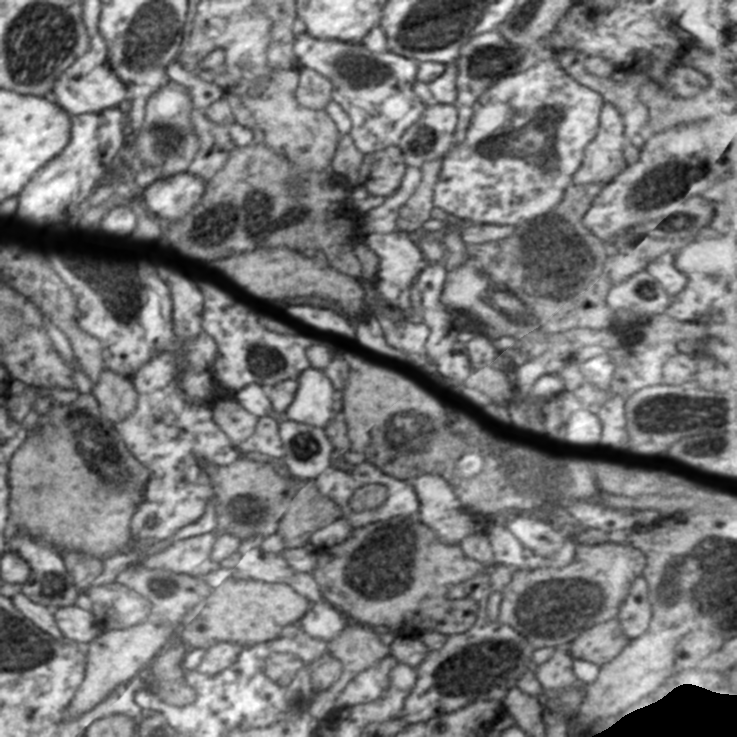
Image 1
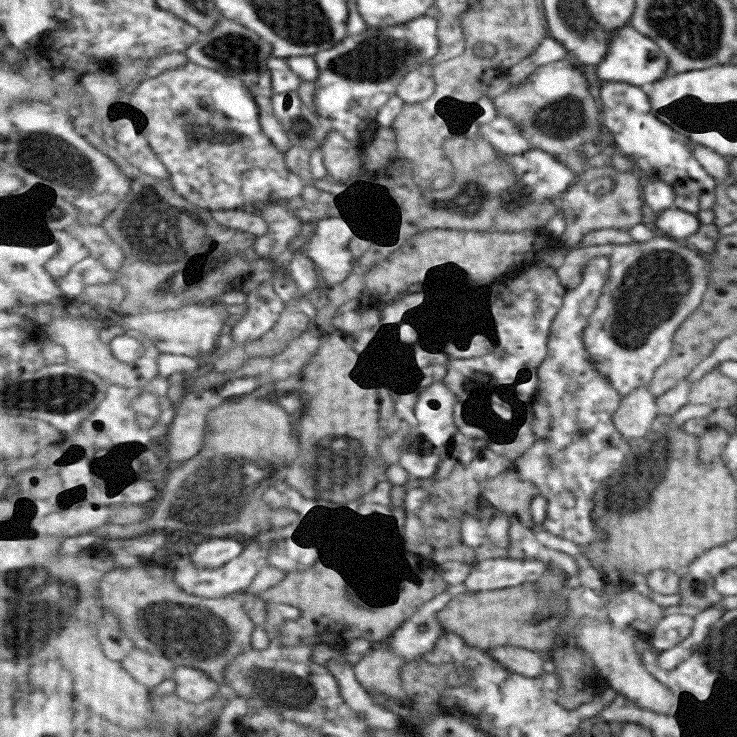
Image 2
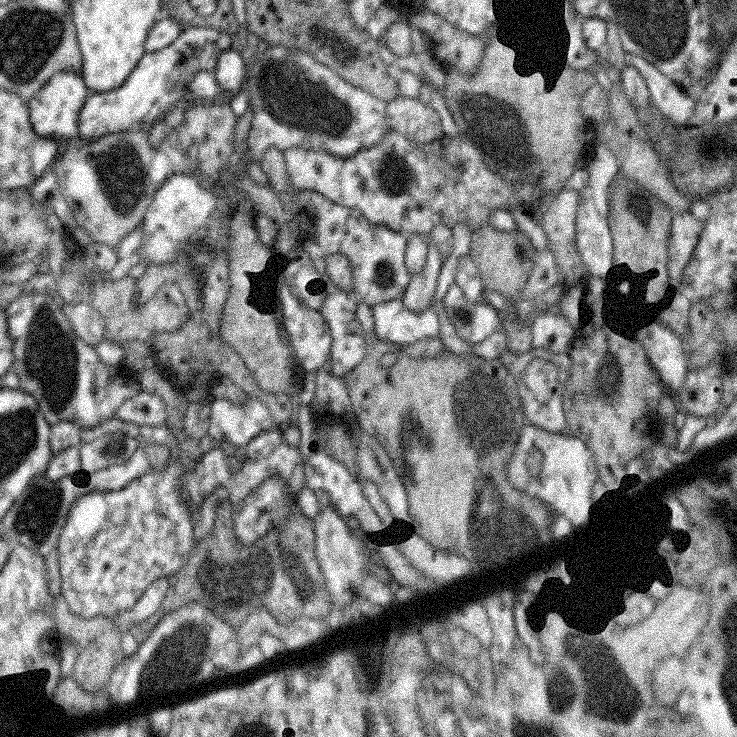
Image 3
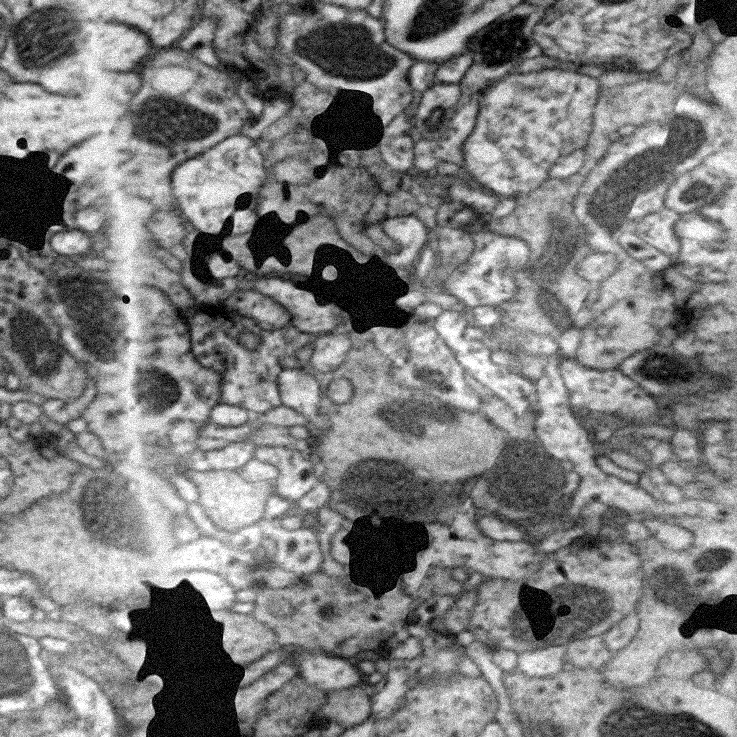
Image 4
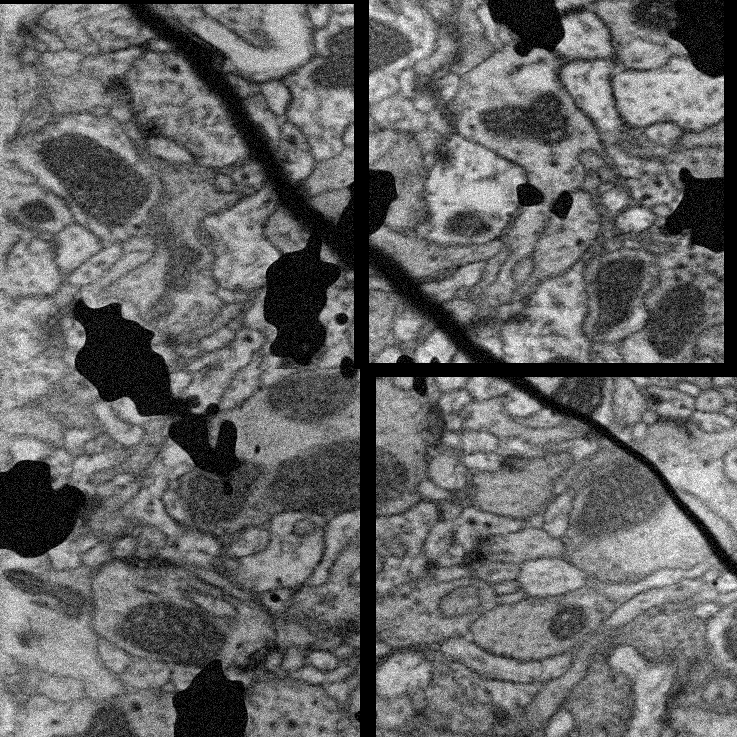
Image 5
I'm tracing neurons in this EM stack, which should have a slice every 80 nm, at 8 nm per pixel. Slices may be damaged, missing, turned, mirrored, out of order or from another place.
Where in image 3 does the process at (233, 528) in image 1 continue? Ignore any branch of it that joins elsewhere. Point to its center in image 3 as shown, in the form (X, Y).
(507, 268)

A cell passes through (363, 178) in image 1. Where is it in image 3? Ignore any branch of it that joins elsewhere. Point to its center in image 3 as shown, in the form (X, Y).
(146, 408)

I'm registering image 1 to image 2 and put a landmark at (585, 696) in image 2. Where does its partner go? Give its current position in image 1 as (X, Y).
(159, 691)

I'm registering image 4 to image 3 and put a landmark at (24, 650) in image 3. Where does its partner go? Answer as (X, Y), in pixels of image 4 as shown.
(631, 33)

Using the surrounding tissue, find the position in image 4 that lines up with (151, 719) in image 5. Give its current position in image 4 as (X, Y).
(586, 698)

